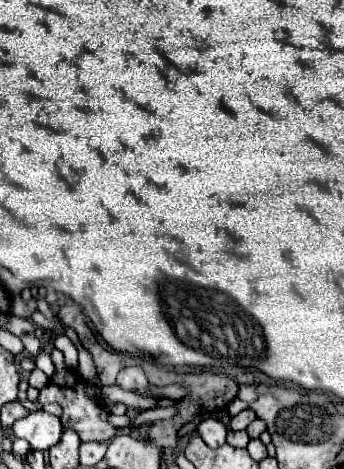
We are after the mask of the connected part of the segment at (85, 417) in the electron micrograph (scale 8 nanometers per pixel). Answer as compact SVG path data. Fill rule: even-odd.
M52 349L52 361L56 365L56 375L49 378L48 385L40 391L40 397L38 397L38 403L40 405L46 405L46 403L58 403L64 413L62 413L62 427L64 429L72 429L78 433L78 437L82 441L106 441L106 439L112 439L116 435L116 427L112 427L106 417L108 413L104 413L100 407L102 407L102 401L100 399L90 399L86 395L86 381L79 379L77 373L74 370L66 369L64 365L64 357L58 349Z

